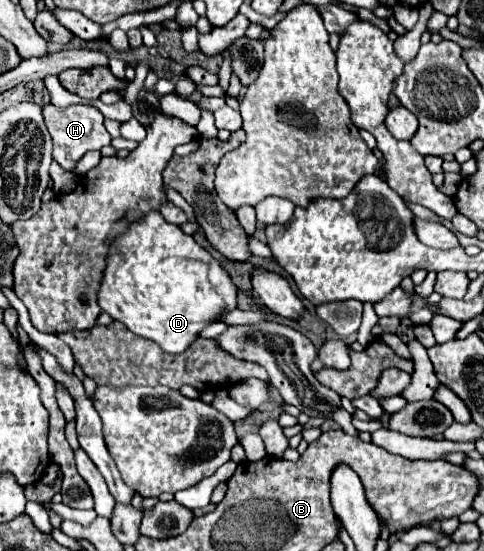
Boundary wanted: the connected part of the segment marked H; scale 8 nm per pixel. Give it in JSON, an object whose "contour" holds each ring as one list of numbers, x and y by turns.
{"contour":[[53,104,43,106,43,116,47,130,53,138,53,160,57,160,65,170,73,170,75,162,89,150,101,150,111,142,109,132,103,126,103,114,95,106,73,104,67,108,57,108]]}

